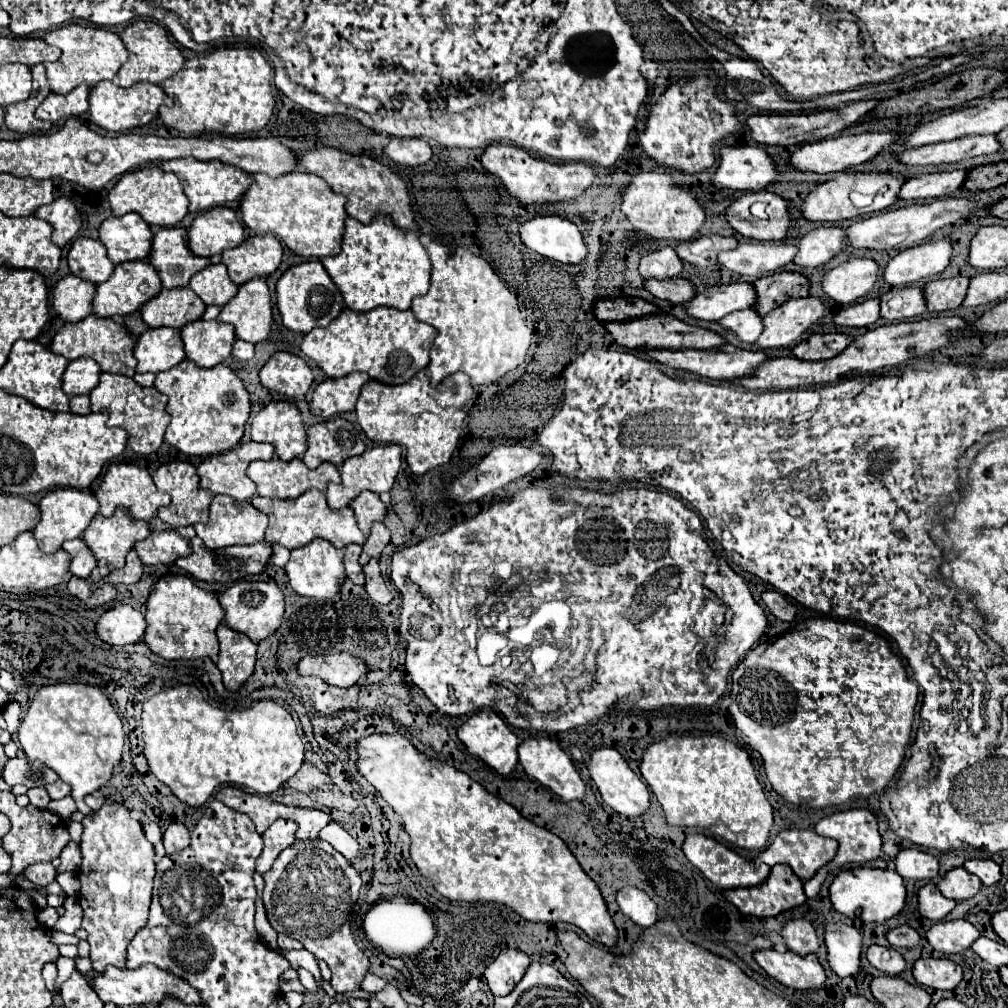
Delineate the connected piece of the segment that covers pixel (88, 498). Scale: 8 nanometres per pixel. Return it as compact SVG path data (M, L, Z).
M57 488L43 496L43 500L39 502L39 510L41 510L41 520L33 530L35 540L43 552L57 552L65 540L79 538L83 534L83 530L89 526L91 518L99 512L99 502L91 492Z

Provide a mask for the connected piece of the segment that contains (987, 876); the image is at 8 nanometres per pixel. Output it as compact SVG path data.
M967 860L963 864L963 868L975 876L981 878L981 882L985 886L989 884L995 884L999 878L1001 878L1001 870L999 870L999 864L995 864L993 860Z

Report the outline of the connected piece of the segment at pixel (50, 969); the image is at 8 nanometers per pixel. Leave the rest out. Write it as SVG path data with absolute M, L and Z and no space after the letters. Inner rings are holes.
M47 964L45 970L43 970L43 976L45 976L45 986L47 986L47 990L51 992L54 998L55 992L57 992L57 966Z

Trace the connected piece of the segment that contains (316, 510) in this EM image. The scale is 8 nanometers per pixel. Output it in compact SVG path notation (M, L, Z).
M309 490L295 500L269 500L269 498L257 496L251 502L257 510L269 516L269 526L265 532L265 542L269 544L281 544L289 550L295 550L309 544L315 538L323 538L331 542L335 548L345 548L347 544L365 544L367 540L365 534L361 534L361 530L355 524L353 510L347 506L347 508L341 508L339 512L333 512L327 506L325 494L321 490Z

